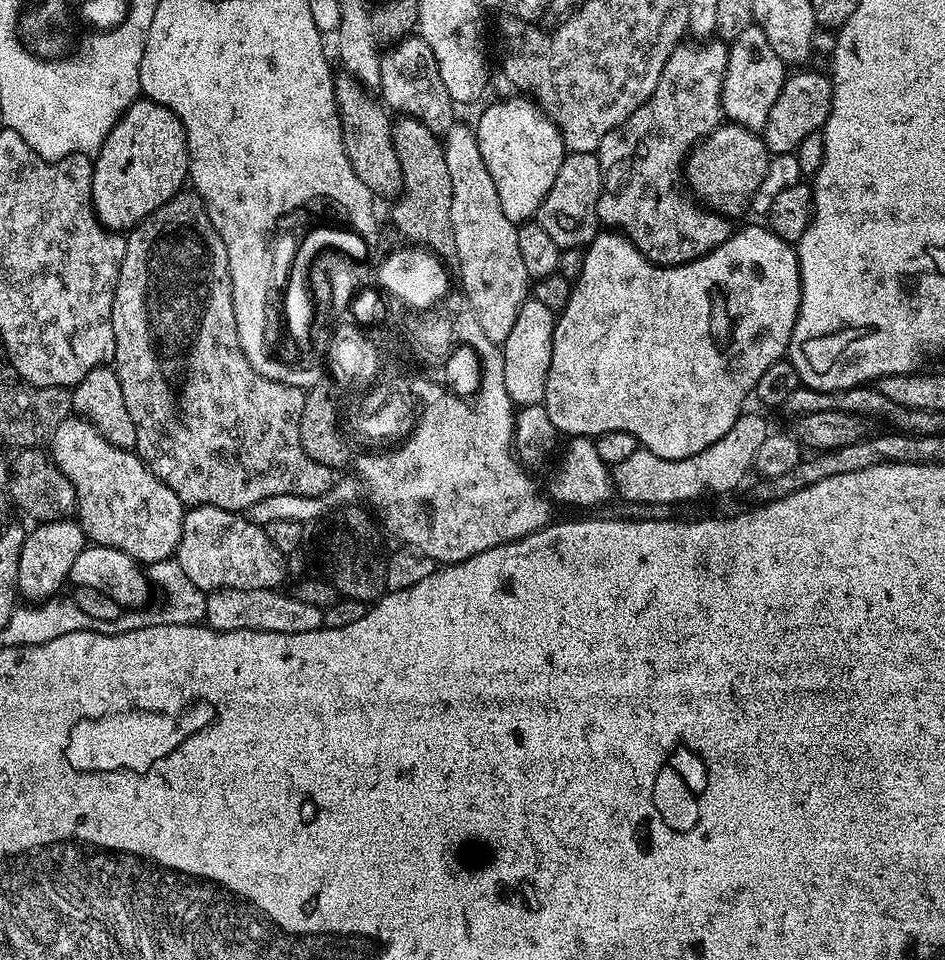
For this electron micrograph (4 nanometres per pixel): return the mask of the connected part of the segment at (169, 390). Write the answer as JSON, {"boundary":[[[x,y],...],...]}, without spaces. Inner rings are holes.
{"boundary":[[[194,190],[177,192],[174,198],[158,206],[158,210],[154,210],[127,233],[126,254],[122,258],[122,266],[114,290],[112,325],[116,343],[114,367],[118,374],[118,382],[122,382],[122,398],[126,398],[126,410],[130,410],[130,418],[134,418],[136,431],[134,451],[163,484],[170,486],[170,490],[178,494],[178,498],[184,505],[218,506],[222,510],[243,513],[250,506],[254,506],[254,502],[262,502],[262,498],[270,498],[270,494],[321,496],[332,489],[333,469],[322,466],[322,462],[314,462],[314,458],[310,458],[310,454],[302,450],[300,423],[302,414],[306,410],[305,389],[286,386],[282,382],[258,374],[258,370],[250,366],[250,362],[246,360],[246,354],[242,352],[242,346],[238,342],[238,325],[234,322],[232,279],[226,258],[226,246],[218,230],[214,230],[214,222],[210,222],[208,207]]]}

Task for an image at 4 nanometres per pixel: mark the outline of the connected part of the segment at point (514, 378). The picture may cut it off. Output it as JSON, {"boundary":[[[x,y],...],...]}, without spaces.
{"boundary":[[[535,297],[524,300],[518,310],[518,318],[510,330],[510,336],[502,345],[503,381],[507,393],[517,407],[528,407],[543,403],[546,378],[549,376],[550,359],[553,354],[553,328],[556,325],[555,311],[543,305]]]}

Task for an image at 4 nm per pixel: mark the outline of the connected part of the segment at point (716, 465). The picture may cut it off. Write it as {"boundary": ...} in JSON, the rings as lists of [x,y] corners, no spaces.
{"boundary":[[[743,412],[734,426],[713,446],[682,460],[658,458],[658,454],[641,447],[630,458],[618,462],[610,475],[621,501],[630,504],[684,504],[702,496],[724,494],[736,487],[755,465],[759,447],[768,437],[770,425],[758,414]]]}

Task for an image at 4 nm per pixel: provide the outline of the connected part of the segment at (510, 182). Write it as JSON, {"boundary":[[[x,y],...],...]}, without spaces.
{"boundary":[[[516,94],[520,96],[512,96],[509,100],[496,100],[484,113],[480,116],[480,121],[474,124],[476,133],[476,141],[478,142],[478,150],[482,150],[482,162],[486,162],[486,170],[490,170],[490,178],[494,178],[494,190],[498,190],[498,202],[502,202],[502,212],[506,214],[506,218],[510,218],[510,222],[517,226],[531,221],[535,217],[537,210],[542,206],[542,202],[546,198],[546,194],[550,190],[550,186],[554,186],[554,178],[558,178],[558,166],[562,166],[566,149],[564,146],[564,135],[561,134],[560,128],[544,113],[543,107],[537,104],[535,100],[524,94]]]}

